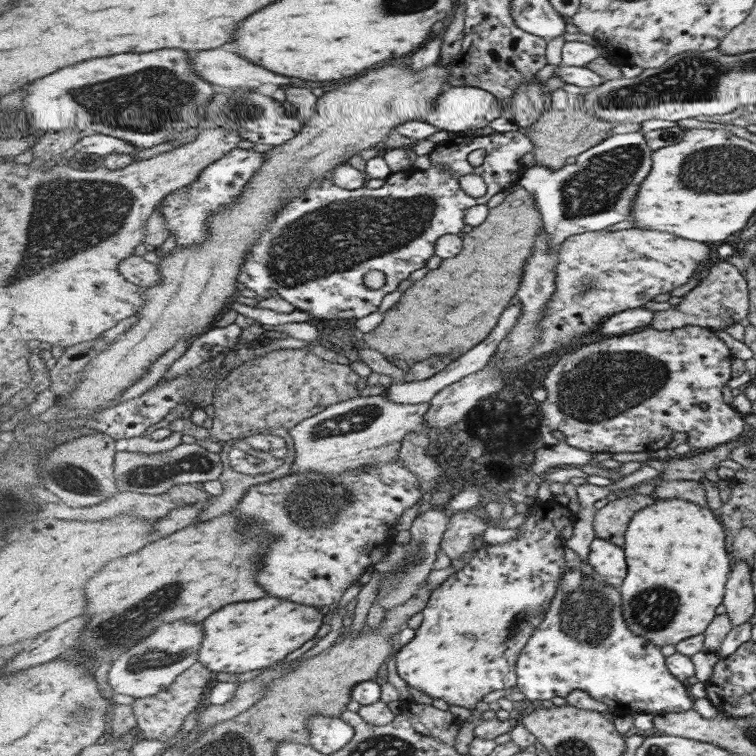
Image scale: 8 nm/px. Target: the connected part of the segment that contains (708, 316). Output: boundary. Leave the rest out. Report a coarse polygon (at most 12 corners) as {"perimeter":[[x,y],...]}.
{"perimeter":[[723,260],[651,326],[733,326],[748,315],[741,270]]}

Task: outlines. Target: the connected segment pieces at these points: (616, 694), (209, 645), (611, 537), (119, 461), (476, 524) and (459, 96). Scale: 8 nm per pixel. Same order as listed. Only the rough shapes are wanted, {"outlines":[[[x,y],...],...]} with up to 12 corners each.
{"outlines":[[[567,569],[521,652],[528,700],[693,710],[621,592]],[[281,598],[205,620],[214,674],[276,666],[314,642],[321,608]],[[634,493],[601,507],[594,516],[597,539],[625,544],[636,512],[657,497]],[[199,444],[118,452],[118,490],[162,495],[217,480],[221,456]],[[453,512],[441,549],[459,558],[487,530],[485,516]],[[449,87],[423,116],[447,133],[488,131],[501,103],[488,89]]]}

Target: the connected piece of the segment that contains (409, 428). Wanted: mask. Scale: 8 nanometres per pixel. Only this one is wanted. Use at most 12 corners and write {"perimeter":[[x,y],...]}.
{"perimeter":[[387,395],[290,429],[292,472],[331,477],[391,462],[430,404]]}

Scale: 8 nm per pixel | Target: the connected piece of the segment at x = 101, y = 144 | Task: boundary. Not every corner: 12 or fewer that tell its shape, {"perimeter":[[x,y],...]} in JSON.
{"perimeter":[[99,133],[76,143],[75,149],[97,154],[112,154],[135,156],[138,146]]}

